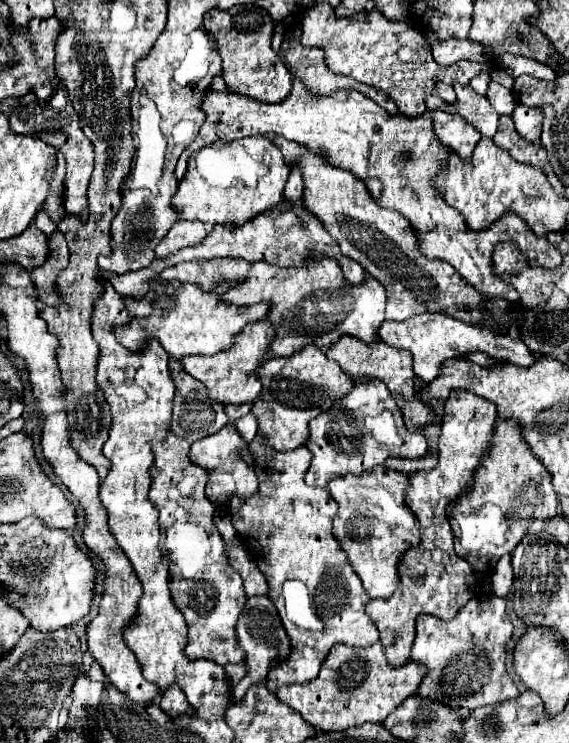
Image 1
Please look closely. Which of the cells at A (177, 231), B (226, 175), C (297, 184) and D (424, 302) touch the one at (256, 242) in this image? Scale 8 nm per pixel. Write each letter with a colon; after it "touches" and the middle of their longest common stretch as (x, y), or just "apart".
A: touches (185, 247)
B: touches (248, 220)
C: touches (290, 201)
D: touches (332, 237)

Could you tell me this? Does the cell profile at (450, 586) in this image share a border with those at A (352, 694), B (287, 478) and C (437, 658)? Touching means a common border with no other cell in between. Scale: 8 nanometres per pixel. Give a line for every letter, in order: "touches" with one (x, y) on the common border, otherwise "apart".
A: touches (386, 656)
B: touches (371, 619)
C: touches (437, 618)

